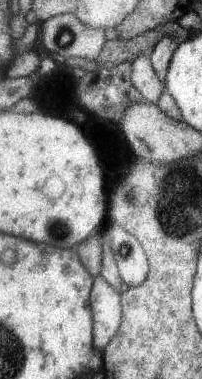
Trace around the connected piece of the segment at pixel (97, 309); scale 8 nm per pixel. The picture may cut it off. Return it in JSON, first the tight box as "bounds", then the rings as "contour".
{"bounds":[92,275,122,352],"contour":[[[102,275],[93,282],[92,309],[93,342],[103,352],[120,329],[122,309],[121,294]]]}

